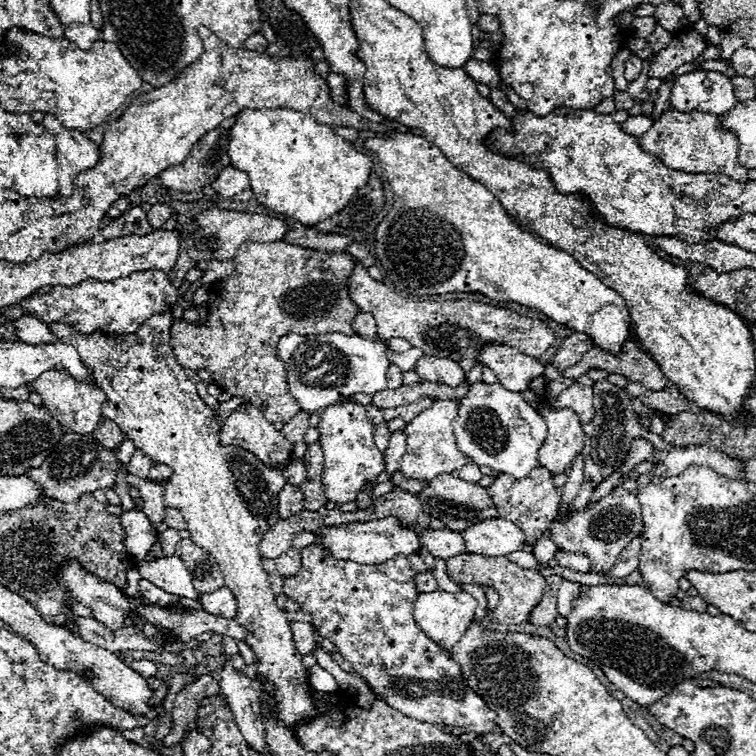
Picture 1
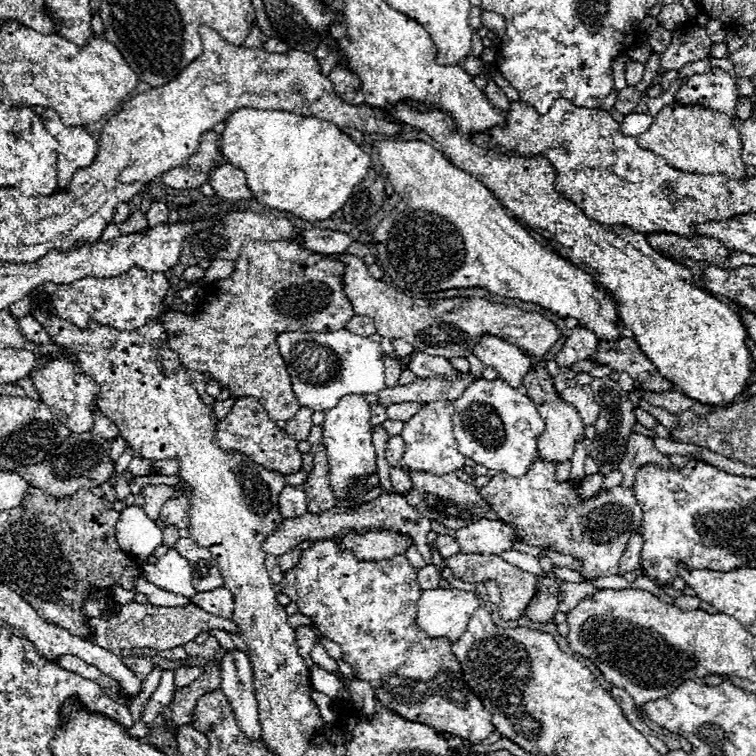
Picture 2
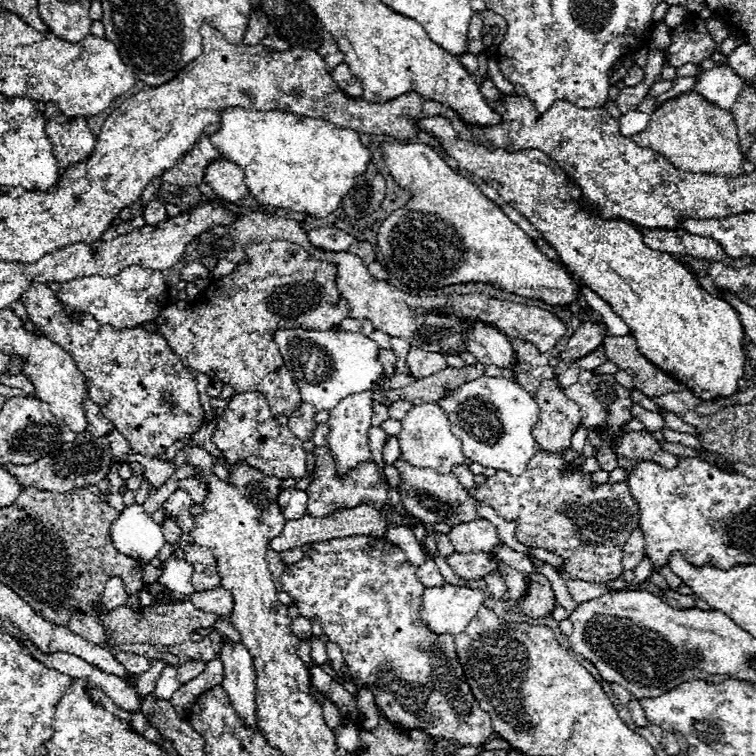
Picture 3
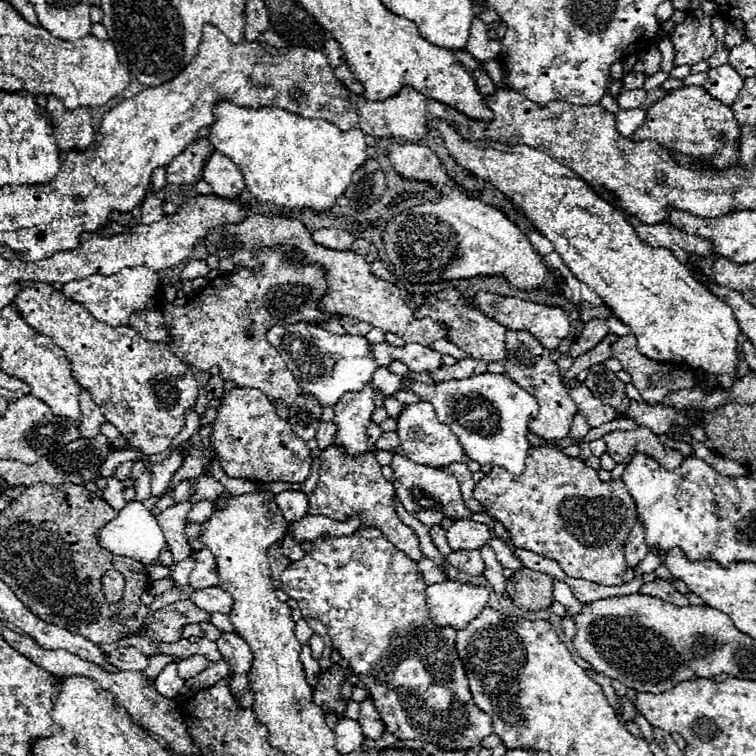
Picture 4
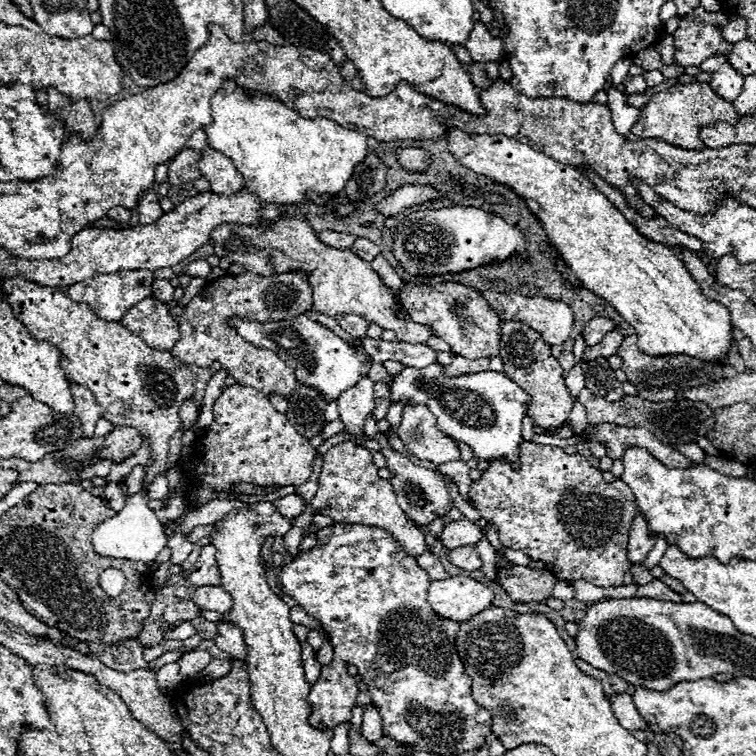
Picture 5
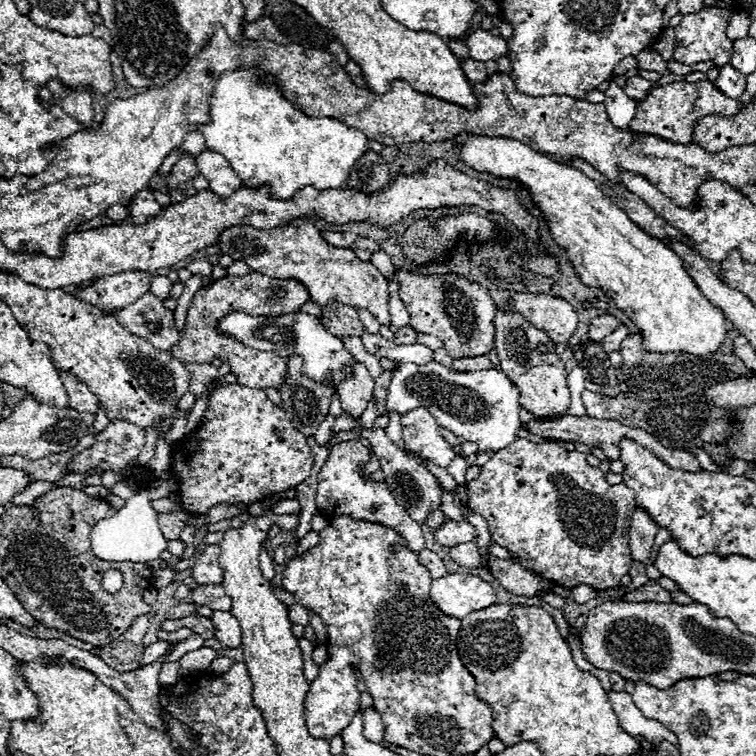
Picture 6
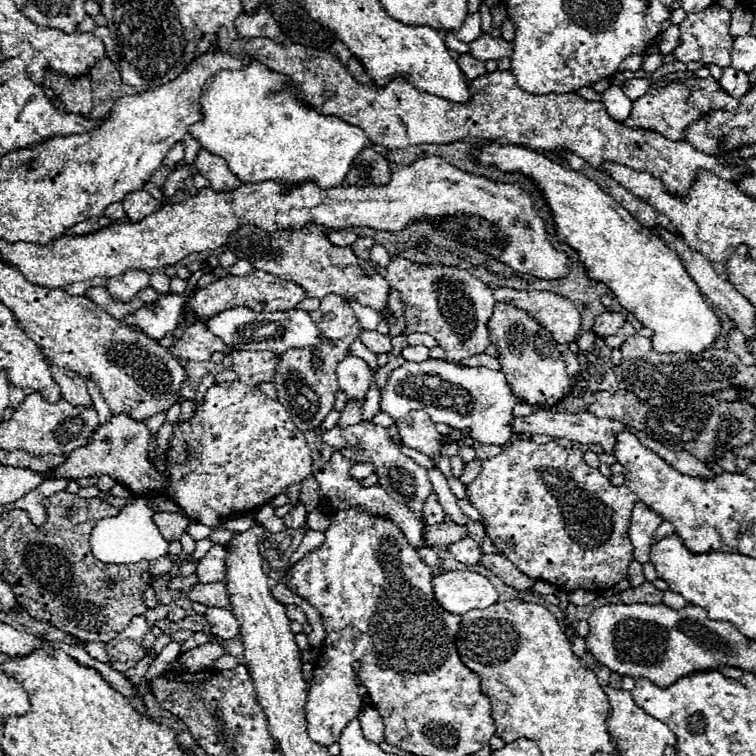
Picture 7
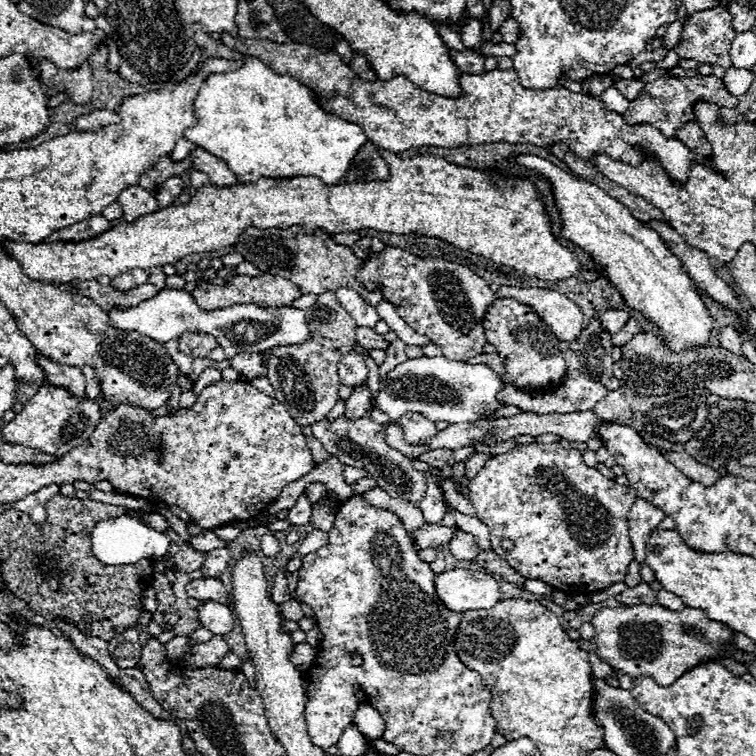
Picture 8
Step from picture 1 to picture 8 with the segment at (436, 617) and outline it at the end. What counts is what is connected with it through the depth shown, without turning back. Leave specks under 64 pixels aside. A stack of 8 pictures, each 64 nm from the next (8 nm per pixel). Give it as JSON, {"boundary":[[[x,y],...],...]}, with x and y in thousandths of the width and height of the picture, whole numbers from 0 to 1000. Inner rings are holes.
{"boundary":[[[593,754],[577,762],[577,786],[598,810],[651,804],[661,796],[661,780],[653,765],[630,754]]]}

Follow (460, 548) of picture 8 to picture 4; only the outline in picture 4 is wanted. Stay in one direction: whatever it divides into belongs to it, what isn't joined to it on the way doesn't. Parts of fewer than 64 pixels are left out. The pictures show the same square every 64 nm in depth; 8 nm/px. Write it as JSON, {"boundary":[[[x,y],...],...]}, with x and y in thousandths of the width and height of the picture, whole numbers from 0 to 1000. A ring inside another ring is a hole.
{"boundary":[[[606,728],[590,735],[590,741],[614,759],[638,759],[643,746],[635,738],[635,728]]]}

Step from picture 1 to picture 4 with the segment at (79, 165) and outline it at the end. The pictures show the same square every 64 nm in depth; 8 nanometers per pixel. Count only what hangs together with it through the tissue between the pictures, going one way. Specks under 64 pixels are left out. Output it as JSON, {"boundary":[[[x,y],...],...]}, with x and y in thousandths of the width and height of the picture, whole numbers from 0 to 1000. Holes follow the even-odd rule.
{"boundary":[[[71,127],[61,138],[71,177],[77,177],[77,201],[114,198],[124,188],[124,169],[116,146],[87,146]]]}

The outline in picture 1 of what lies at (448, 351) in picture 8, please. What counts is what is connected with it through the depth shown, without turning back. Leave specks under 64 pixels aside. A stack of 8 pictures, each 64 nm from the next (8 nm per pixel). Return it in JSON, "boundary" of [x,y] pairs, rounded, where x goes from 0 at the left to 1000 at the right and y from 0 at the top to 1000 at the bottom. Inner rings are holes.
{"boundary":[[[646,455],[632,476],[651,487],[659,505],[669,511],[669,516],[680,519],[701,519],[698,508],[720,495],[720,481],[712,476],[690,468],[685,460],[661,458],[661,455]]]}

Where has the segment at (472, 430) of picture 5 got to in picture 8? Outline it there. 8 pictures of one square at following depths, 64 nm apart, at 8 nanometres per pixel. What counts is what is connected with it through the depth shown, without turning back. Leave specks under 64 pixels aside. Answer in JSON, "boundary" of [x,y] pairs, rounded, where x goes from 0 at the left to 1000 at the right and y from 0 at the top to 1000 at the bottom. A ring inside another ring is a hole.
{"boundary":[[[558,471],[532,479],[521,489],[516,489],[516,495],[511,495],[511,503],[503,508],[497,534],[521,558],[526,558],[537,545],[556,545],[563,548],[563,553],[569,553],[571,558],[593,561],[630,558],[640,553],[651,556],[651,545],[667,540],[667,534],[656,526],[664,511],[667,503],[640,481],[622,484],[616,479],[593,476],[587,471]]]}

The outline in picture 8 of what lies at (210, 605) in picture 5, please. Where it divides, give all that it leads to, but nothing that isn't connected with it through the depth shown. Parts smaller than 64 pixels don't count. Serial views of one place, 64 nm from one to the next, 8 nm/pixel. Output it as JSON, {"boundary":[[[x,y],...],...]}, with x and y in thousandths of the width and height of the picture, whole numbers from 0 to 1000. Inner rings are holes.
{"boundary":[[[283,765],[257,767],[257,770],[246,772],[246,783],[249,783],[249,788],[254,788],[265,796],[275,796],[275,794],[283,794],[283,796],[291,796],[291,799],[304,796],[299,775],[291,767],[283,767]]]}

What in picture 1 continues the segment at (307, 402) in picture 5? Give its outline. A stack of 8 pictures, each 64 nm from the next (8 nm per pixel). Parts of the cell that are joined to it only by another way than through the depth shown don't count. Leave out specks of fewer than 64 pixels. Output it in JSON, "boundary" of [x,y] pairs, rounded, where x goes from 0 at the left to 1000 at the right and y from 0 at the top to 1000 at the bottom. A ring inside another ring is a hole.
{"boundary":[[[397,542],[397,545],[384,556],[384,558],[378,558],[378,561],[373,563],[370,571],[376,574],[376,579],[378,579],[381,585],[399,585],[405,569],[410,566],[407,553],[410,553],[410,548],[402,545],[402,542]]]}

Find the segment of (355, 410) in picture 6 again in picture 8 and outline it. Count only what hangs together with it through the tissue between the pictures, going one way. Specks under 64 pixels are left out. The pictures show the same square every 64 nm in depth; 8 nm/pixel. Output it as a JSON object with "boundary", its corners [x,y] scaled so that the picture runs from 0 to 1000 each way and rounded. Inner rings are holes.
{"boundary":[[[463,463],[450,479],[447,479],[447,500],[450,500],[450,508],[452,511],[463,511],[463,513],[471,513],[474,508],[484,505],[487,500],[487,487],[481,481],[481,474]]]}

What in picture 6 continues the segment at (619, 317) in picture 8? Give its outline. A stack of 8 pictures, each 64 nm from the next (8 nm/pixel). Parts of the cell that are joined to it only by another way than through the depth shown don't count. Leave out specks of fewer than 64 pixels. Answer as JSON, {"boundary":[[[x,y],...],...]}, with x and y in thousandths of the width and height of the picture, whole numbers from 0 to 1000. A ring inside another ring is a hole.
{"boundary":[[[799,415],[796,421],[786,421],[778,434],[778,450],[783,452],[796,452],[810,437],[815,437],[823,426],[807,415]]]}

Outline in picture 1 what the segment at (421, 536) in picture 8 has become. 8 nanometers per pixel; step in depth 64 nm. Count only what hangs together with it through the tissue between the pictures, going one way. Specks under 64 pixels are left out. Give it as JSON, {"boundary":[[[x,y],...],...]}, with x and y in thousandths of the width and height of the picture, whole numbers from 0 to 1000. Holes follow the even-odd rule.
{"boundary":[[[669,685],[638,688],[619,701],[611,701],[611,712],[616,717],[616,730],[643,735],[669,735],[690,728],[696,720],[693,704]]]}

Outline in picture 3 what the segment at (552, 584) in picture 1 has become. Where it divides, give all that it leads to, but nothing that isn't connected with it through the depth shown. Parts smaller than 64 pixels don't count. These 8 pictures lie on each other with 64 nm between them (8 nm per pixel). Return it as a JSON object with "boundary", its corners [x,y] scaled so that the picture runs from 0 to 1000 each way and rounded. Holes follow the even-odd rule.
{"boundary":[[[714,757],[701,759],[698,786],[688,796],[688,807],[701,817],[720,817],[720,815],[728,815],[735,802],[738,802],[738,796],[733,791],[728,767],[722,762],[717,762]]]}

